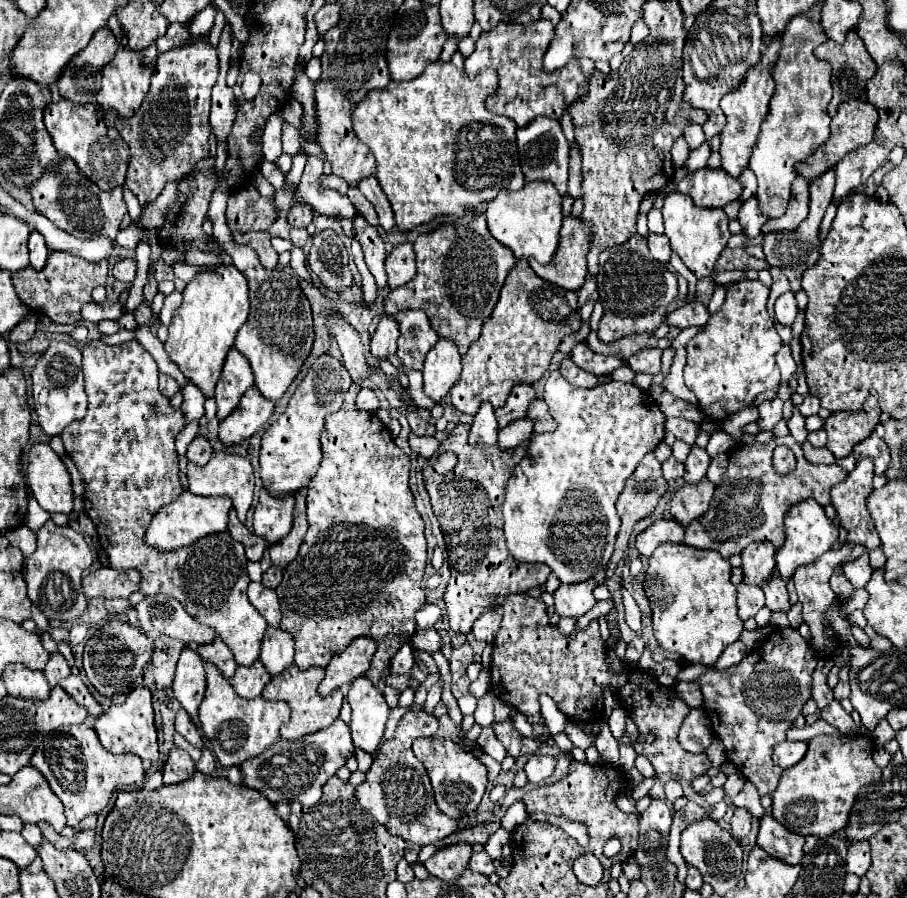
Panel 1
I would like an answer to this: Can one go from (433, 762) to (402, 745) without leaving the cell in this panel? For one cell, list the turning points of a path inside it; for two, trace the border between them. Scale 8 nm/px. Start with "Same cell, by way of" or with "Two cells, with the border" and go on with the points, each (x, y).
Two cells, with the border (436, 735), (416, 740), (413, 743), (412, 750), (414, 756), (426, 768), (437, 807), (446, 816), (451, 816), (453, 819), (461, 818)

